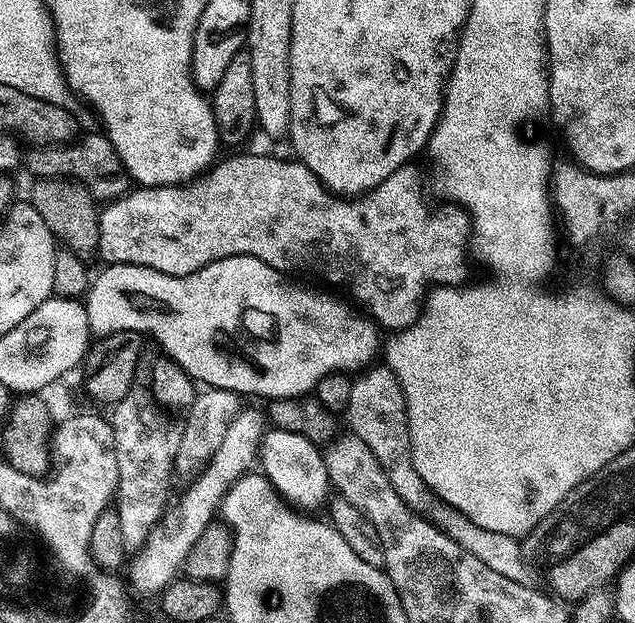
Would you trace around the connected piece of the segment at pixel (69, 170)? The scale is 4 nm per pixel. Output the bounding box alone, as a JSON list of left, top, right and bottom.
[23,133,131,201]

